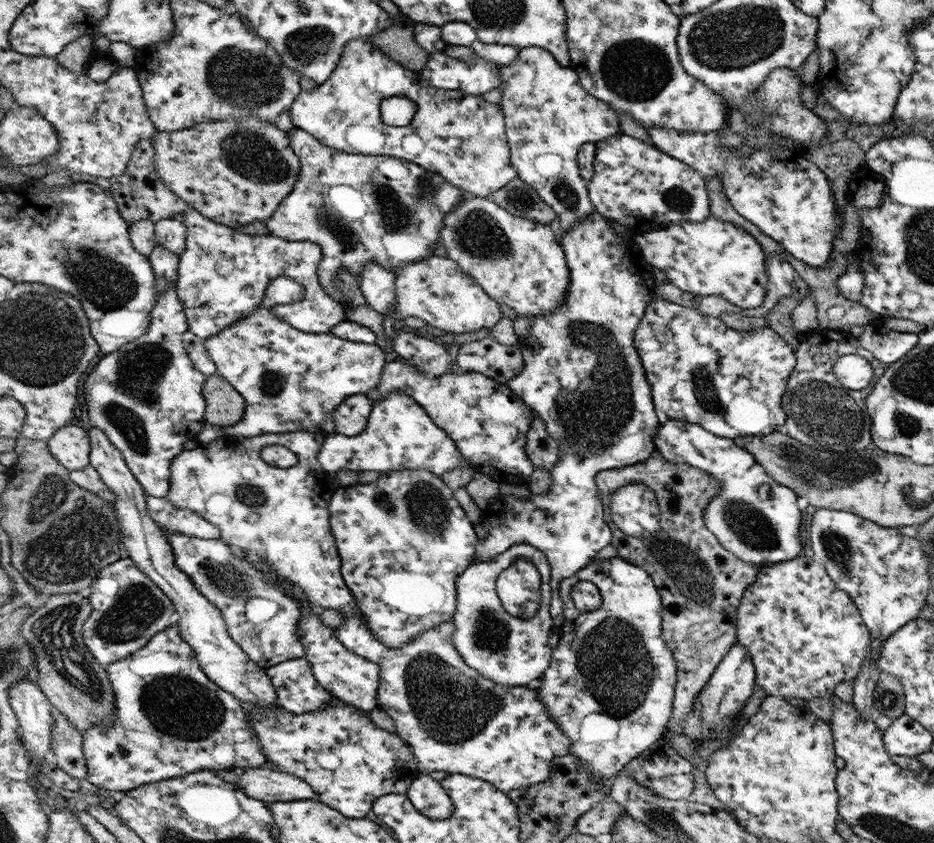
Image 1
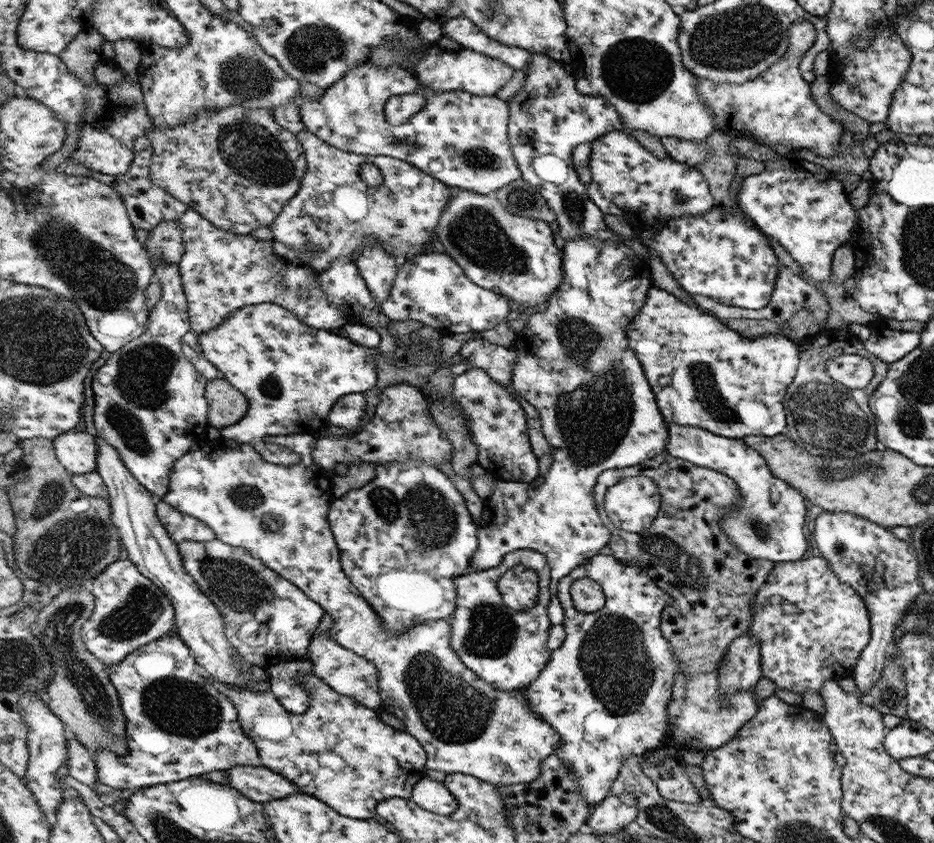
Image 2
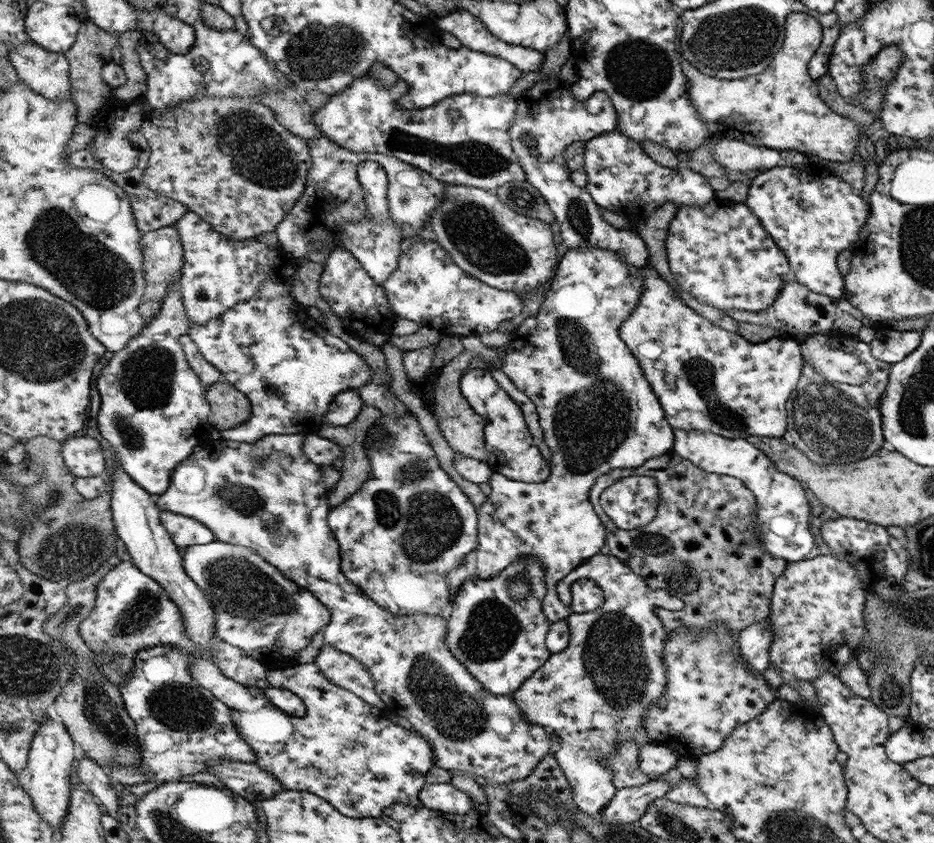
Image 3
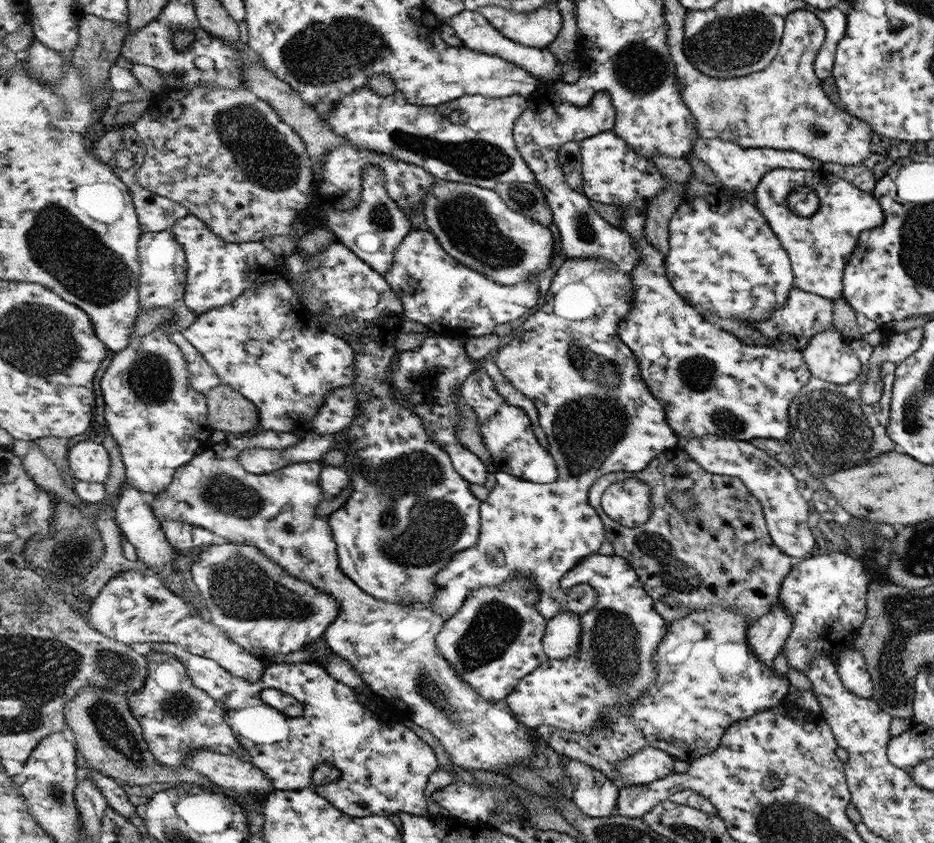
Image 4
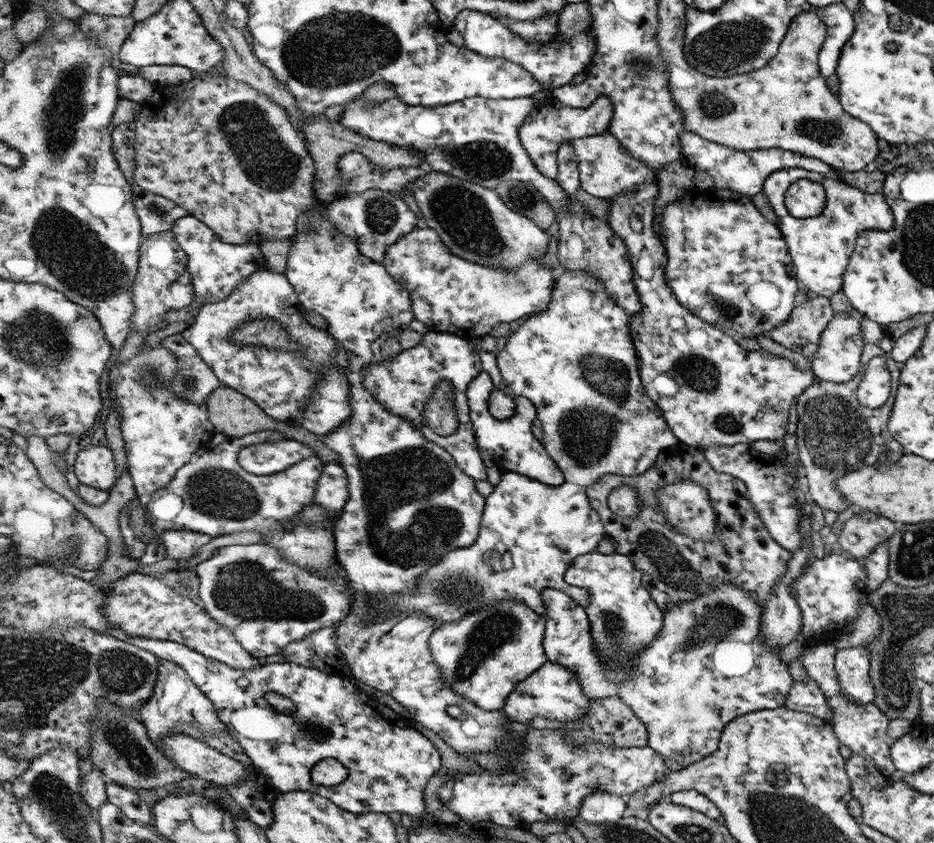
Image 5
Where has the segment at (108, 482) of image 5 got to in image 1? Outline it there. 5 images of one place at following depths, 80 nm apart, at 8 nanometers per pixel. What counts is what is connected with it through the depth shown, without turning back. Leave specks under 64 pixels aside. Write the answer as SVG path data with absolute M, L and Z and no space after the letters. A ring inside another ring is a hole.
M70 424L60 428L49 440L49 444L56 458L71 471L82 470L91 465L93 444L89 430Z

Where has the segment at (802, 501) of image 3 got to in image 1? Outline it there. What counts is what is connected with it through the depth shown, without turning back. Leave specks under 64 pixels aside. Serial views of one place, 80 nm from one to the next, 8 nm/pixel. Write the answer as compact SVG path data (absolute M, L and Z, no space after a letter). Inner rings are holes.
M669 419L660 426L655 444L656 453L663 456L664 460L702 468L704 472L710 472L715 480L721 482L722 491L706 506L704 519L706 519L708 529L714 532L725 548L731 550L740 560L764 566L783 563L798 557L798 552L802 548L800 534L798 534L798 528L802 522L802 514L800 514L802 510L798 510L796 506L796 492L794 489L787 488L786 485L778 484L773 477L768 476L763 465L755 459L754 453L748 452L732 437L716 436L715 433L708 432L703 425L676 419Z

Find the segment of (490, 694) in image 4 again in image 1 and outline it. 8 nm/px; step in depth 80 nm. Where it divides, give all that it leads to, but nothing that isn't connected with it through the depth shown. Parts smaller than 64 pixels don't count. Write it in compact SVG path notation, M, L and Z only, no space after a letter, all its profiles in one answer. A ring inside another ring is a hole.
M520 543L510 547L504 553L496 556L492 562L478 562L472 564L458 578L458 610L455 611L453 619L455 625L454 645L460 656L468 665L475 668L488 680L504 686L534 686L548 667L551 666L552 655L555 648L551 647L552 633L557 632L555 621L551 619L551 566L548 564L547 556L537 548L527 543ZM519 562L530 562L540 574L541 607L537 610L533 620L520 620L508 614L504 608L503 600L498 596L495 585L498 576L510 568L512 564Z

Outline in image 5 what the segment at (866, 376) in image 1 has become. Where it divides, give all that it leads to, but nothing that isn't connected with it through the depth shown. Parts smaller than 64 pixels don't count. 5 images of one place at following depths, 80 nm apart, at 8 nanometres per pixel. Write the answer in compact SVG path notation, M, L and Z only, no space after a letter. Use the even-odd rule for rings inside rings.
M852 308L852 313L838 313L832 319L830 326L823 333L820 350L809 359L813 376L816 379L834 382L836 384L847 383L849 380L860 376L862 373L862 354L867 344L863 340L860 328L860 320L867 314L860 313Z

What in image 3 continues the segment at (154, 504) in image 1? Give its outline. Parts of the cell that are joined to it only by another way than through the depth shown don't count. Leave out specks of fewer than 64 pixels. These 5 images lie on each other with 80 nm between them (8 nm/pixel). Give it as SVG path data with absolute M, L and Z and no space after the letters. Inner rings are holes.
M164 511L161 517L176 545L183 551L190 546L208 544L215 539L214 533L195 518L170 511Z

